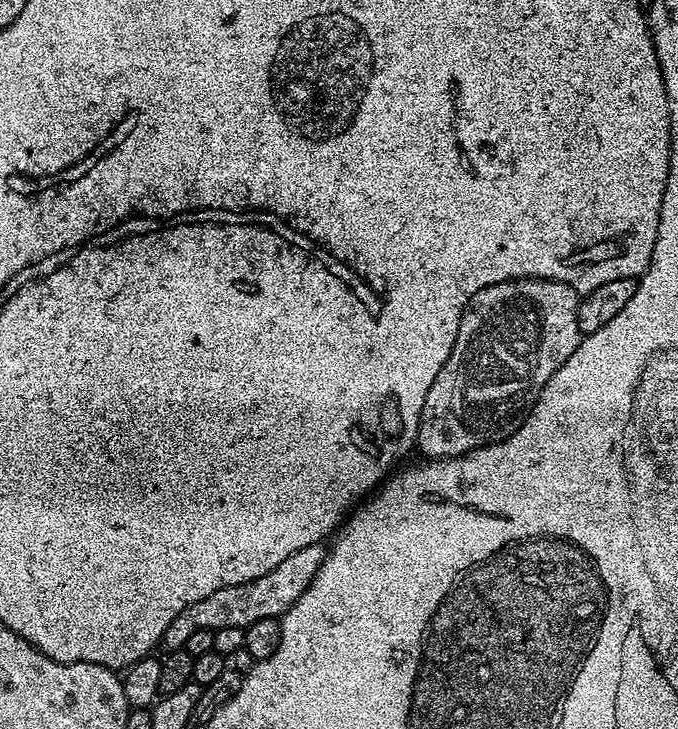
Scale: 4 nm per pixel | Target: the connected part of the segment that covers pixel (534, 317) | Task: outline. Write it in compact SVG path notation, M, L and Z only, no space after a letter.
M507 280L494 286L486 286L486 290L474 294L471 305L465 308L460 319L454 350L450 358L446 358L446 366L438 370L438 378L434 378L434 386L430 386L430 394L426 394L426 402L422 406L422 418L415 443L418 452L420 448L421 454L424 455L421 457L428 460L448 460L451 456L464 456L468 452L484 448L487 444L497 444L500 440L513 436L536 404L544 383L554 374L554 370L558 370L558 366L562 366L562 362L566 362L566 358L570 358L570 354L574 354L574 350L578 350L582 339L582 333L578 330L580 298L581 293L557 280Z

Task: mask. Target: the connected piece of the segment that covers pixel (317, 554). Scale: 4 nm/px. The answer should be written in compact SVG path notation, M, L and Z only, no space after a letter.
M323 543L314 546L306 546L298 550L298 554L290 554L282 566L274 566L270 574L262 574L262 578L254 578L250 582L242 582L238 586L226 586L222 590L214 590L202 602L194 602L170 626L166 628L166 634L162 641L163 647L168 650L183 649L186 638L194 634L194 630L210 630L217 632L223 627L249 628L254 622L262 622L262 618L277 619L289 612L298 602L298 598L310 586L310 582L318 574L326 555Z

